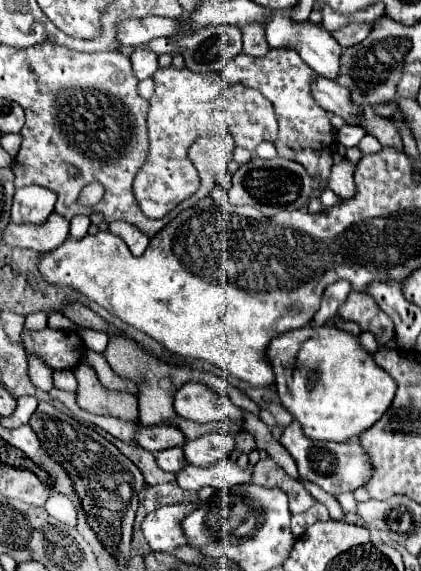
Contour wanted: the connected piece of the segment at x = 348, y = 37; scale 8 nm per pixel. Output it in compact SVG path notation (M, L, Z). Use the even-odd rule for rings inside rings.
M350 23L350 25L344 25L338 31L334 31L332 37L342 47L350 47L350 45L358 45L360 41L364 41L370 31L372 31L370 23Z

